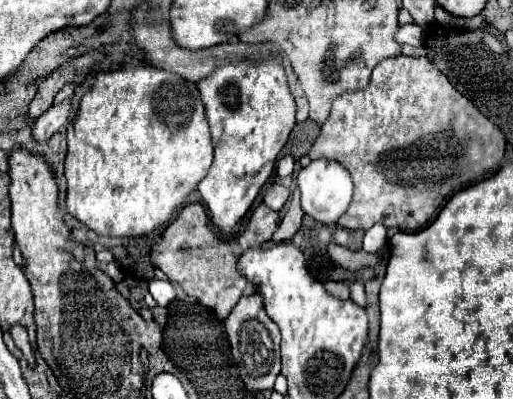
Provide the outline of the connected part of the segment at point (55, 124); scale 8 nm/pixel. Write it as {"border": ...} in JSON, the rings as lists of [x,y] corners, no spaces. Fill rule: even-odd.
{"border":[[[66,100],[64,104],[54,104],[52,108],[48,108],[36,122],[32,128],[32,136],[36,142],[48,142],[52,138],[52,134],[56,134],[68,120],[68,112],[70,112],[70,100]]]}

